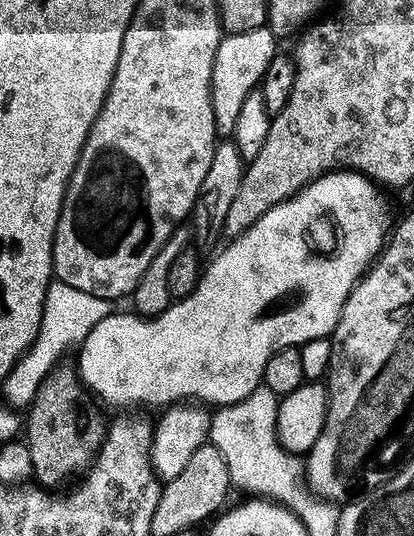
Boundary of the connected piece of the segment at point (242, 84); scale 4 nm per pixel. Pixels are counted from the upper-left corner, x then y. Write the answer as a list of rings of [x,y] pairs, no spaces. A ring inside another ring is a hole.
[[[267,26],[245,32],[229,32],[221,39],[218,54],[214,54],[212,71],[212,109],[216,131],[221,137],[231,137],[234,122],[238,122],[238,114],[241,113],[246,98],[250,98],[250,94],[261,87],[267,67],[278,55],[276,45],[278,39]]]

